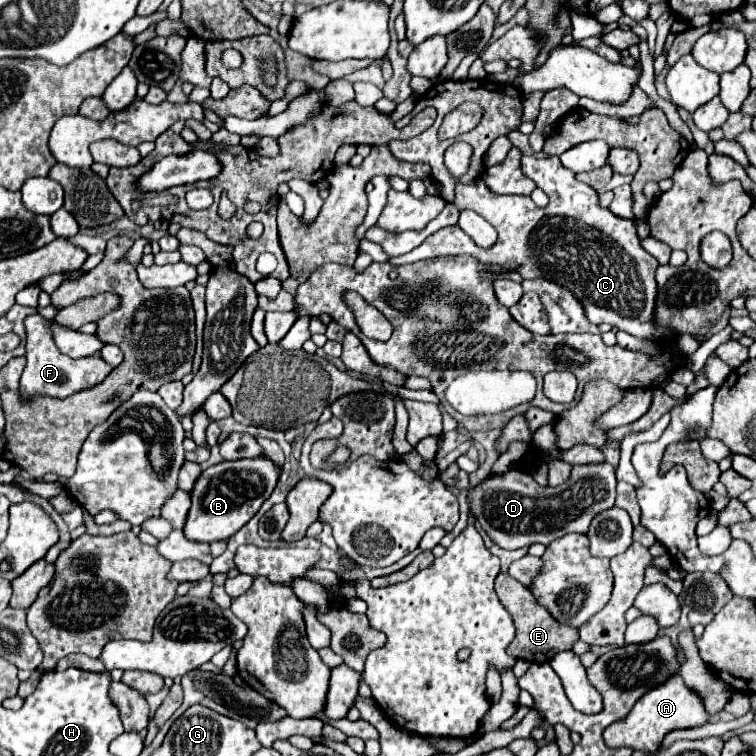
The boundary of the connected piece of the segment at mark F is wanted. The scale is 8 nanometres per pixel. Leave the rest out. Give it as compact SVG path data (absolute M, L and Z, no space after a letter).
M29 315L25 317L25 331L27 331L27 341L25 341L25 357L27 357L27 367L21 375L21 385L19 385L19 393L23 401L31 401L37 395L47 395L47 397L67 397L75 391L93 387L97 383L101 383L109 373L111 367L101 359L101 357L83 357L83 359L71 359L63 353L59 353L59 349L55 347L51 333L47 329L47 319L43 319L41 315Z

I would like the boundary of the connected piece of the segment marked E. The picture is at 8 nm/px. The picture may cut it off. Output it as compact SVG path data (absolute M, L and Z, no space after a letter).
M499 573L497 575L497 579L495 579L495 591L497 591L499 599L503 601L503 605L507 607L507 611L511 613L511 617L515 621L515 627L517 627L517 637L507 647L507 655L515 655L517 659L523 659L523 657L525 659L535 659L531 663L539 663L541 659L551 659L557 651L571 649L571 645L579 639L577 629L573 629L569 625L557 623L549 615L549 611L535 601L535 597L531 595L531 591L525 585L521 585L517 579L509 577L507 573Z

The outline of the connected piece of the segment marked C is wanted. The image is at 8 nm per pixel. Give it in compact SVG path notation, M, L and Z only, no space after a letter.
M523 157L523 173L537 183L549 197L547 207L535 207L531 197L499 197L493 195L483 179L475 179L469 185L457 183L457 205L481 213L499 233L493 247L479 247L459 227L443 227L429 235L413 251L391 257L393 267L415 263L421 259L443 255L471 255L483 265L497 265L507 271L517 271L523 279L549 279L569 289L585 309L585 317L599 325L611 323L619 331L633 337L661 335L653 325L655 309L655 263L653 255L647 255L639 245L637 219L623 219L613 215L607 207L599 205L599 195L585 183L575 179L575 173L561 165L559 157Z

